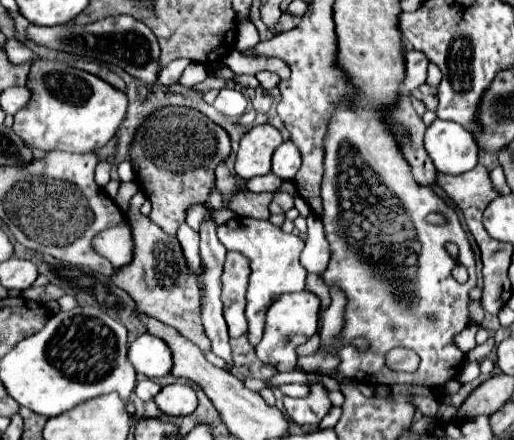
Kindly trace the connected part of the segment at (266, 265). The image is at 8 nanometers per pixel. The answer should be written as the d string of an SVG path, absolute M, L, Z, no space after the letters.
M231 218L223 226L217 228L217 236L221 244L229 252L239 252L249 260L249 290L247 290L247 338L251 346L257 346L263 336L265 314L267 308L275 302L277 296L285 292L299 292L305 288L307 270L299 262L299 254L305 246L303 238L297 234L285 234L279 226L273 226L269 220L255 220L255 218Z

